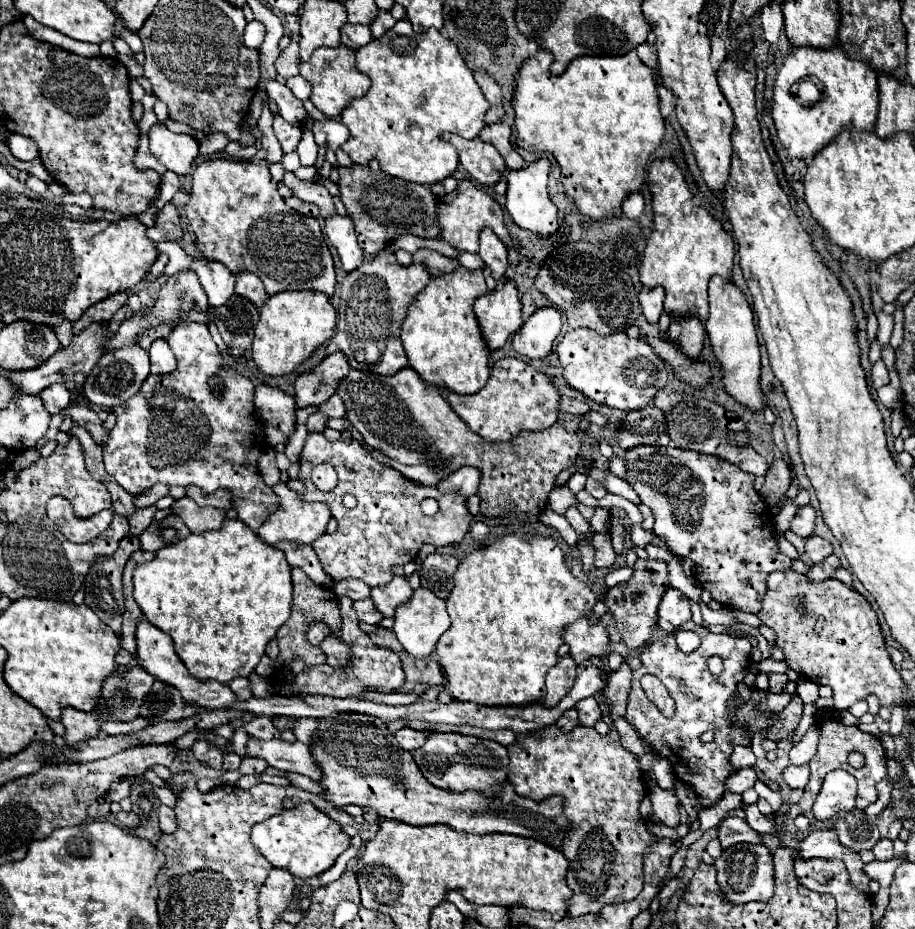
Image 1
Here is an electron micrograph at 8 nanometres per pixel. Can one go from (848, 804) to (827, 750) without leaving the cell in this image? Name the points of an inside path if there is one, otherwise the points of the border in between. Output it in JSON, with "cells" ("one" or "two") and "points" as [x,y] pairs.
{"cells":"two","points":[[810,813],[820,793],[824,778],[830,772],[837,769],[846,770],[857,780],[855,810]]}

